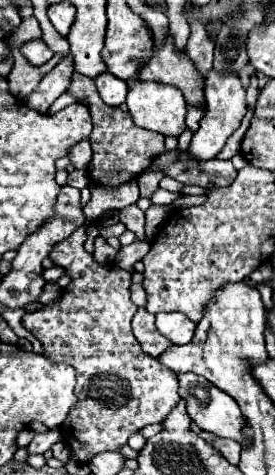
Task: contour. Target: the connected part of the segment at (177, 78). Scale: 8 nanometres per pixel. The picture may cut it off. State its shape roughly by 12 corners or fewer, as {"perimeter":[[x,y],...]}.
{"perimeter":[[171,37],[139,71],[139,79],[175,85],[187,103],[203,105],[203,77]]}

